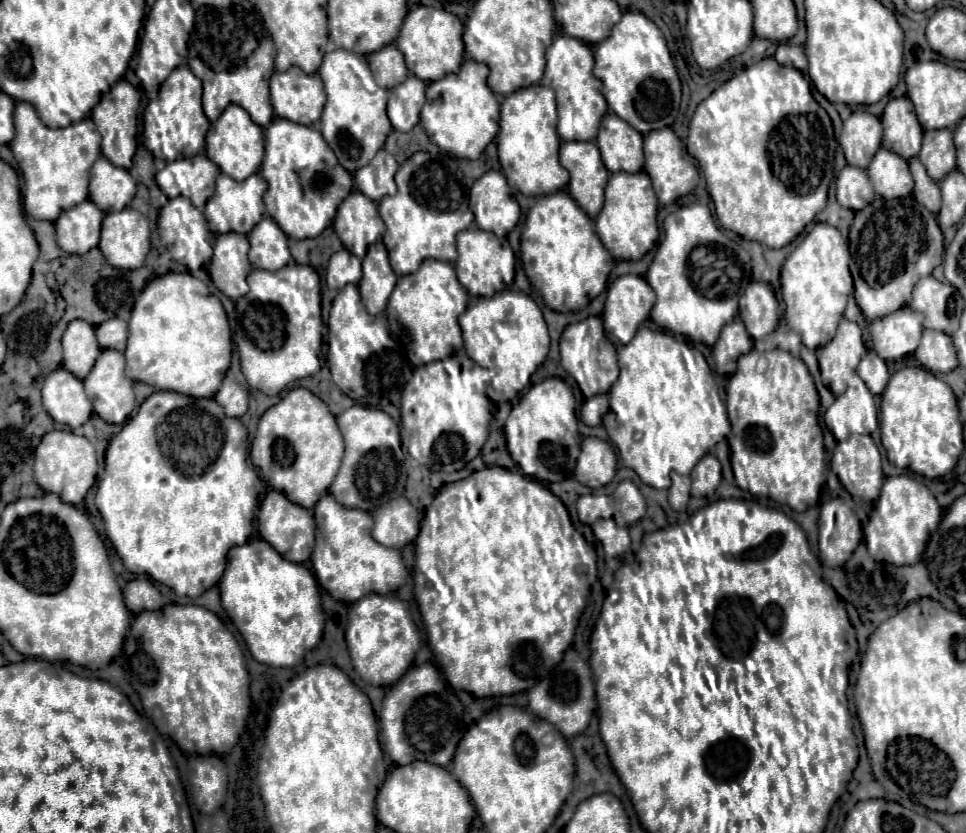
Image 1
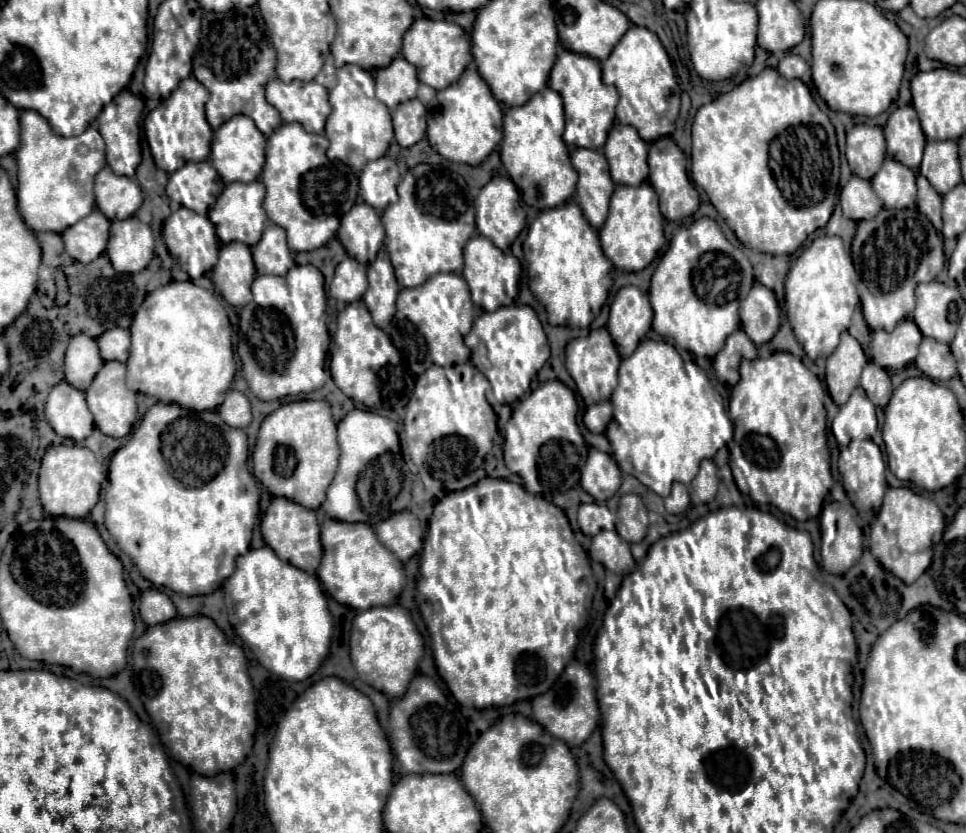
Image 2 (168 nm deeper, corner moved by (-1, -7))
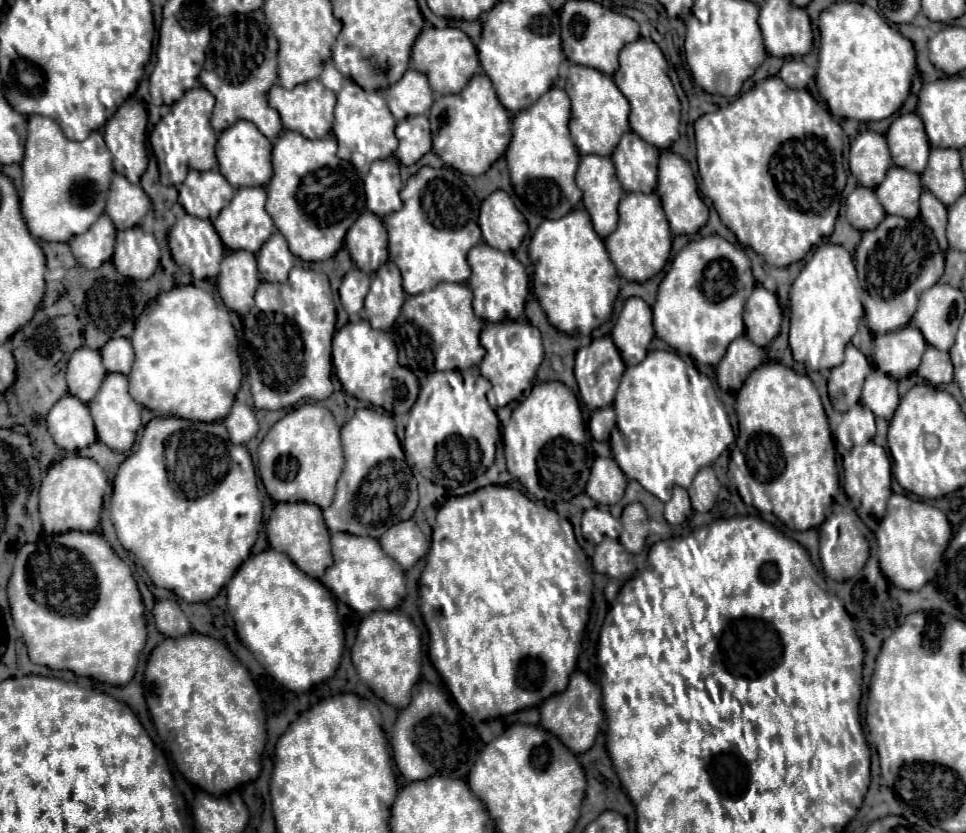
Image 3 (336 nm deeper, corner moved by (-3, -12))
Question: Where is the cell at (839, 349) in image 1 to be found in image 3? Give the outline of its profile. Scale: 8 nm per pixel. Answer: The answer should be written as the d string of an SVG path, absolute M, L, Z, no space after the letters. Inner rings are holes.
M847 344L843 364L835 366L829 376L829 400L837 412L847 412L859 402L863 380L869 370L867 358L853 344Z

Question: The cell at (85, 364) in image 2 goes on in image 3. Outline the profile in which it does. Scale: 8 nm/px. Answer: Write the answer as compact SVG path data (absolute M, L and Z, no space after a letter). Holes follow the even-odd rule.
M83 346L73 352L67 364L67 384L69 384L69 392L75 398L79 398L85 404L93 400L105 376L107 376L107 370L99 360L99 350L91 350Z

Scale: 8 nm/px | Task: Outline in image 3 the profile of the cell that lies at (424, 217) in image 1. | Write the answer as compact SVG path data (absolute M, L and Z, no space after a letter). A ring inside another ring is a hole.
M423 166L403 186L401 200L403 208L389 214L383 224L389 234L389 260L401 270L403 290L407 294L423 294L441 282L465 284L471 276L467 252L481 240L481 230L477 224L481 202L461 180L461 174L447 166L439 170Z

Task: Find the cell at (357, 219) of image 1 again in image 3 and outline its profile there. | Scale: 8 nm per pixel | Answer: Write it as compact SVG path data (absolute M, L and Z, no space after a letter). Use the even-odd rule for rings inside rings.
M363 212L345 236L345 248L359 270L373 274L387 262L387 230L373 212Z

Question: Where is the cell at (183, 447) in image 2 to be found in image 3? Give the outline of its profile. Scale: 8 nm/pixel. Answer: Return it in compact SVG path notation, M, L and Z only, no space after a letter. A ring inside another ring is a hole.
M153 418L147 426L145 432L141 436L141 442L137 446L137 452L133 452L121 466L119 472L113 480L113 498L111 498L111 520L113 526L117 530L117 538L121 542L121 546L125 550L129 550L131 554L137 556L137 560L141 562L141 566L147 570L149 578L153 580L155 586L159 588L167 588L171 592L175 592L181 600L185 602L207 602L211 598L215 598L221 588L231 580L231 576L235 574L235 570L241 566L243 560L249 558L251 548L257 540L259 528L261 528L261 500L259 500L259 490L257 490L257 476L255 476L255 466L253 460L247 452L245 446L237 446L231 444L229 436L227 436L227 428L223 428L221 422L191 422L191 420L183 420L183 418Z

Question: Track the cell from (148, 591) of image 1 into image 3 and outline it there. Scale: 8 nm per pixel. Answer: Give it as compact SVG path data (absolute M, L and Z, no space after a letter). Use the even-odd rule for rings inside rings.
M159 600L153 608L153 616L159 632L169 638L177 638L191 632L189 620L175 600Z

